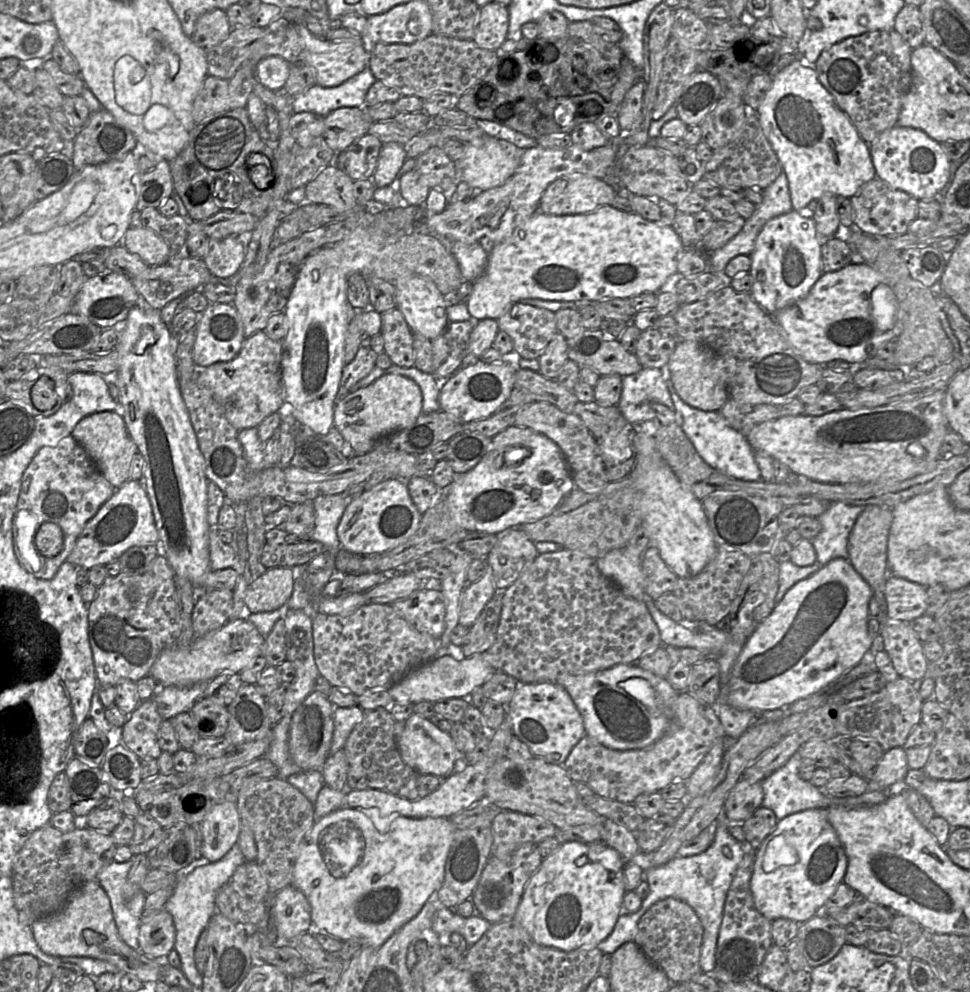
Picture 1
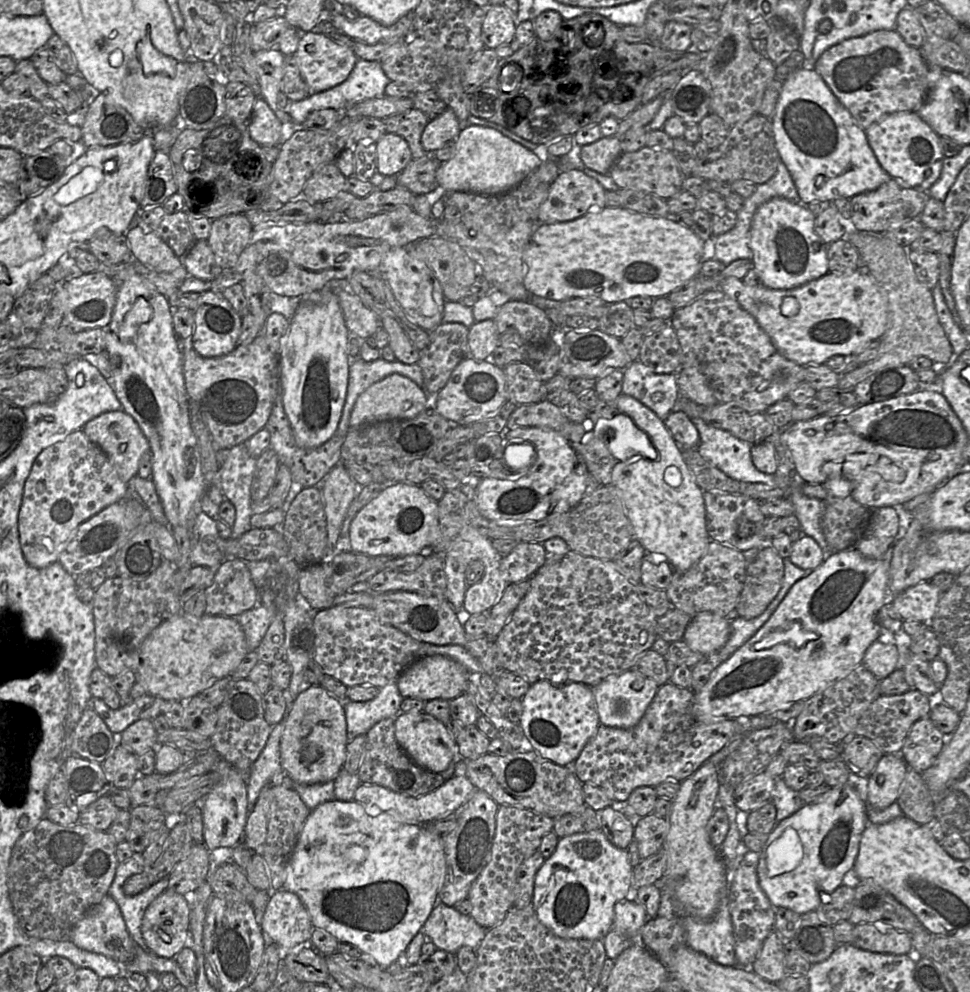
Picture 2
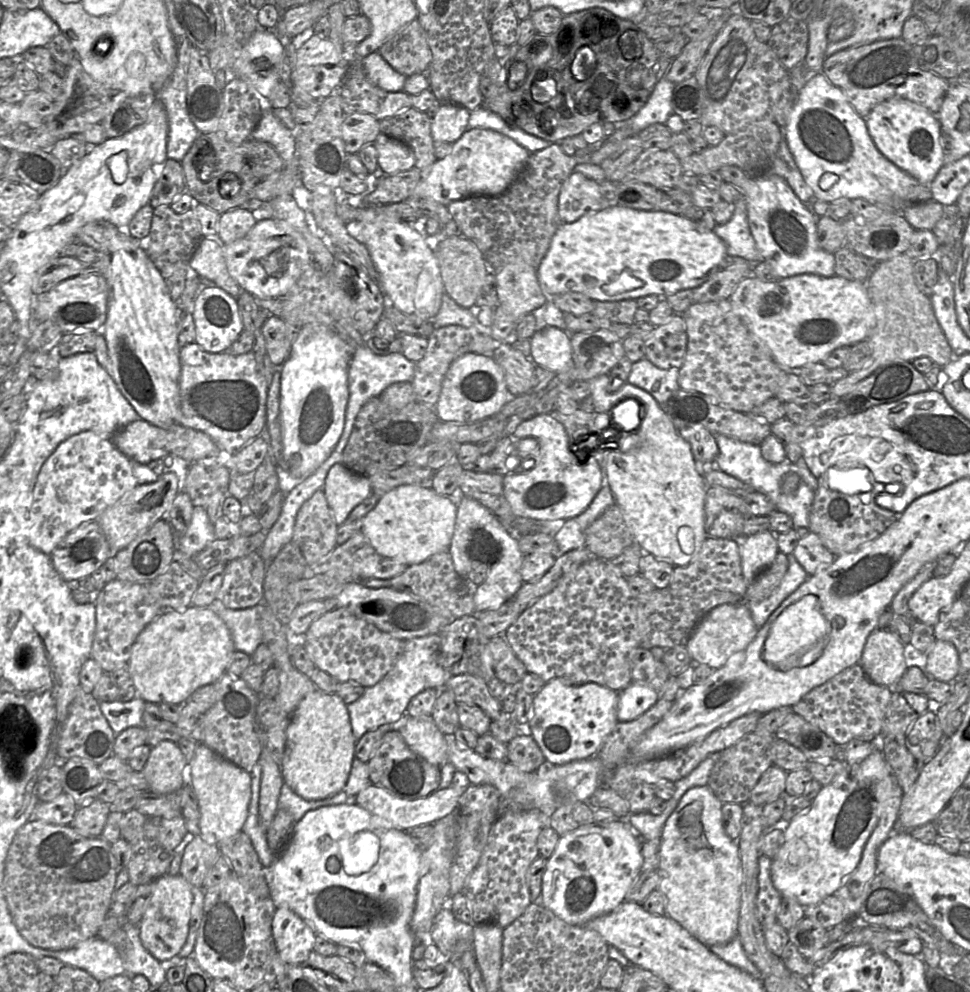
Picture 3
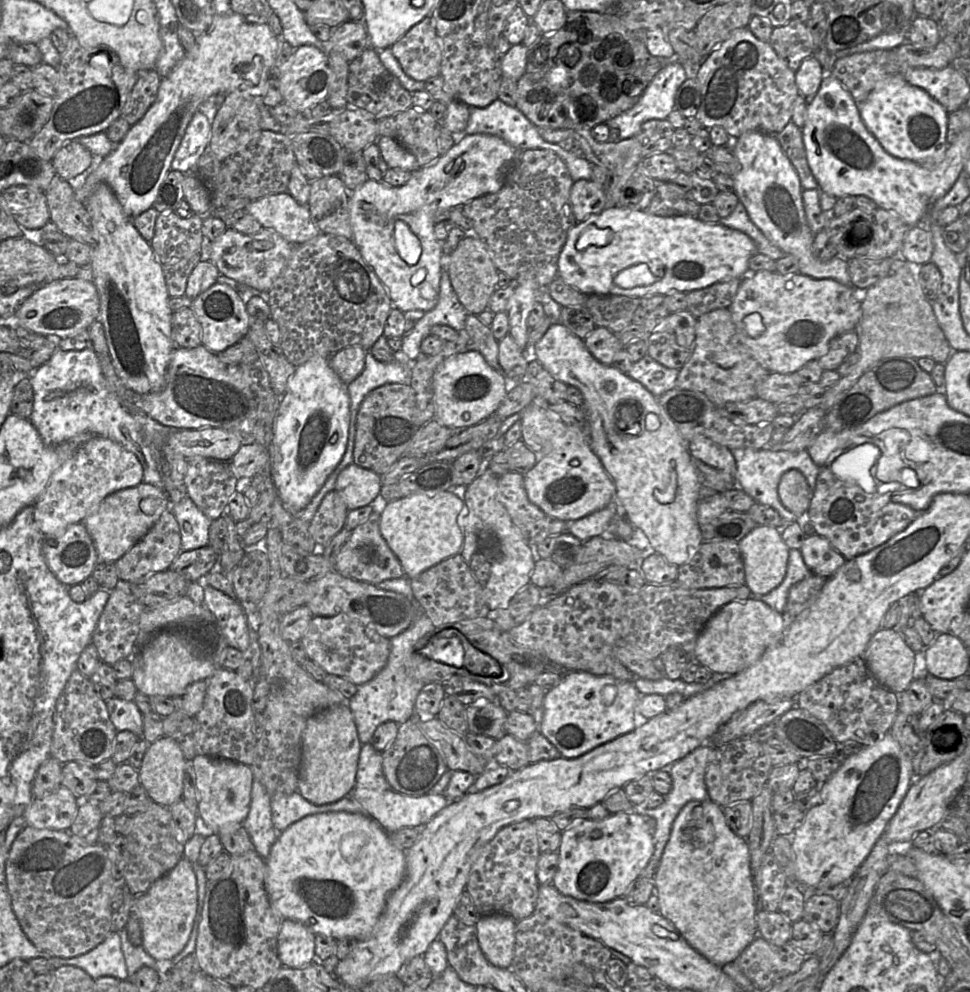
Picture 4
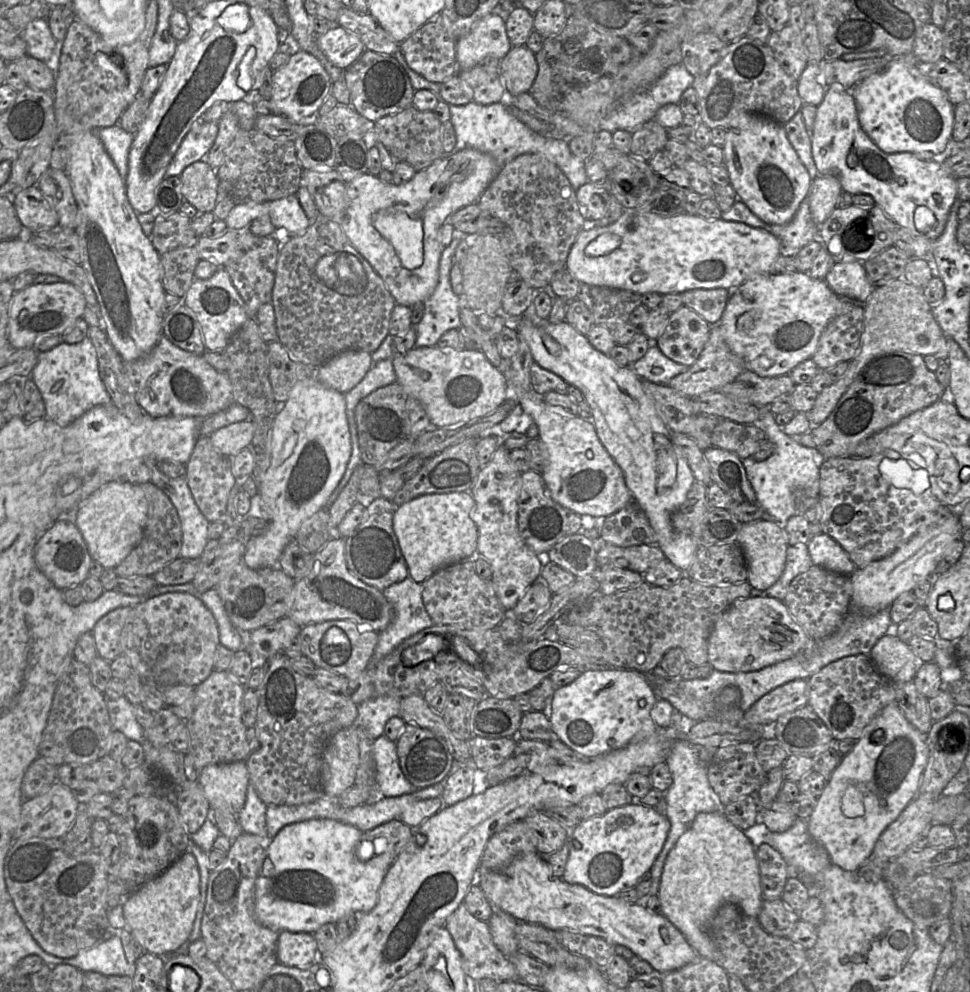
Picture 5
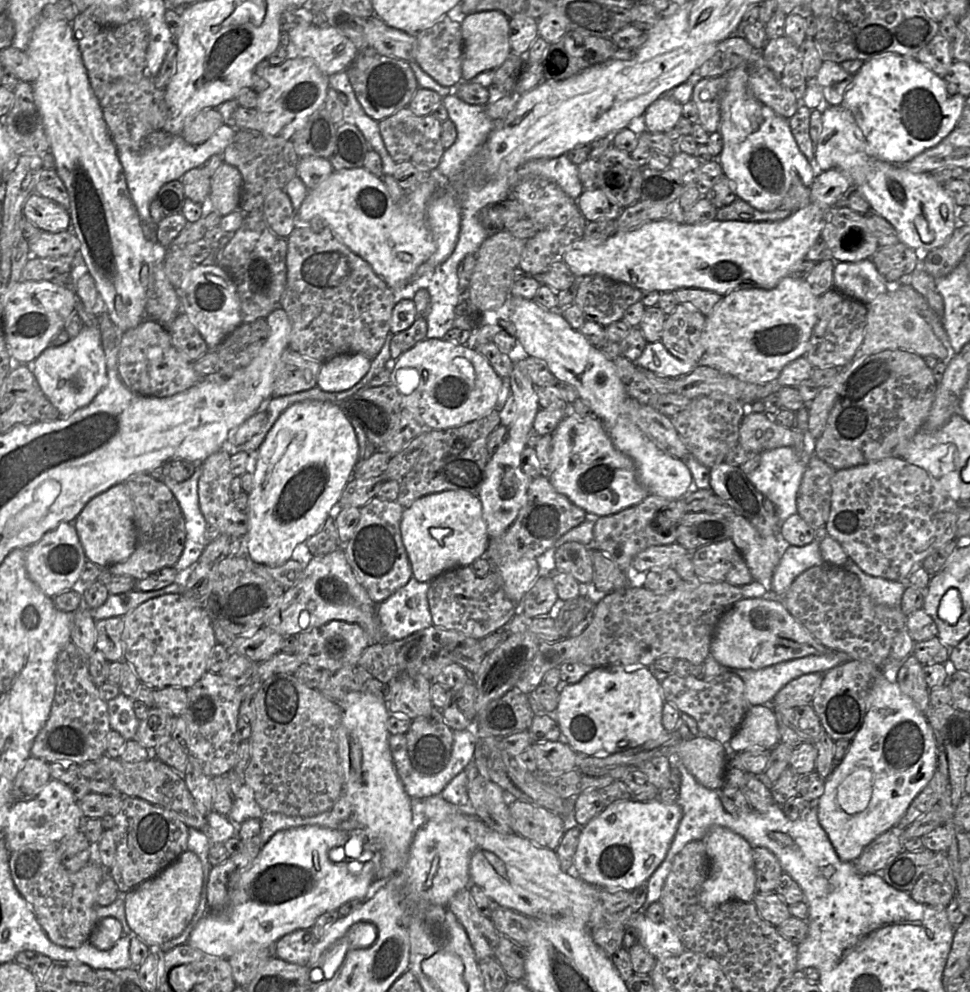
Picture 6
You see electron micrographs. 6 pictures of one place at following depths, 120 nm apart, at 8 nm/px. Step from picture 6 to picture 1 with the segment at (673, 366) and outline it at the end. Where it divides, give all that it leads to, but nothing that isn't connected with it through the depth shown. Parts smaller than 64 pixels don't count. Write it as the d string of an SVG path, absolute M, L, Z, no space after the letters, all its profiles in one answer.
M642 367L640 371L622 377L622 392L617 406L633 427L655 419L651 408L653 401L674 409L661 369Z

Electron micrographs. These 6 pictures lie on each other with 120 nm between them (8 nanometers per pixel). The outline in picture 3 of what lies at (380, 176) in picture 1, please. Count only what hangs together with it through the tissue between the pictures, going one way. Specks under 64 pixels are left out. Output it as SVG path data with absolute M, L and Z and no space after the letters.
M381 132L373 144L377 150L378 167L386 175L407 171L415 166L415 154L407 144Z

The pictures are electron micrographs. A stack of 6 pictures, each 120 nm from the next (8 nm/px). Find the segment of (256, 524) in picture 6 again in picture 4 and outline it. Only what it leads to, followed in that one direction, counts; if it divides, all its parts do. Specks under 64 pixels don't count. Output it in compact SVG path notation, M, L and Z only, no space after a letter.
M316 357L296 367L280 398L274 422L271 474L285 508L300 512L324 485L346 451L349 422L347 384L330 367L328 358Z

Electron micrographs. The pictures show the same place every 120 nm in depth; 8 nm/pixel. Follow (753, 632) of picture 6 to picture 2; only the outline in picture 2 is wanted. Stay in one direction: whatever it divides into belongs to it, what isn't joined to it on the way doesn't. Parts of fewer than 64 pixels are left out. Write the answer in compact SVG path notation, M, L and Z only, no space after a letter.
M701 612L688 624L683 640L691 650L708 657L728 641L730 622L728 618L712 612Z

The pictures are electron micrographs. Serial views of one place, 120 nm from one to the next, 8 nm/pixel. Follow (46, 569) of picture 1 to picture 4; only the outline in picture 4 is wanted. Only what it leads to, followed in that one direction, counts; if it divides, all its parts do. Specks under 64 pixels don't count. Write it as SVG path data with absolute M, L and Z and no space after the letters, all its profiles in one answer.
M100 436L91 437L51 474L33 505L35 522L44 537L82 521L109 495L143 482L143 468L135 454Z

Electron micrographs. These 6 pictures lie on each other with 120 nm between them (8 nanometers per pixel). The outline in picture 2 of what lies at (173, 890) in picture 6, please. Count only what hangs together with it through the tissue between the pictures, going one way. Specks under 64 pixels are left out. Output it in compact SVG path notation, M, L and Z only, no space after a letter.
M169 889L152 901L141 924L141 934L149 951L175 959L187 947L189 913L185 896Z

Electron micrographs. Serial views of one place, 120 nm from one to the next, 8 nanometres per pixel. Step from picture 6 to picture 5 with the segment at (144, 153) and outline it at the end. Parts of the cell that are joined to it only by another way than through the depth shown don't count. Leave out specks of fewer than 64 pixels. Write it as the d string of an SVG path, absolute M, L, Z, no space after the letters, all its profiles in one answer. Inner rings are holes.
M197 120L171 160L165 177L181 176L187 166L203 160L213 146L217 134L218 122ZM118 124L94 129L94 132L97 133L120 175L125 178L128 173L129 151L134 134L126 132Z

